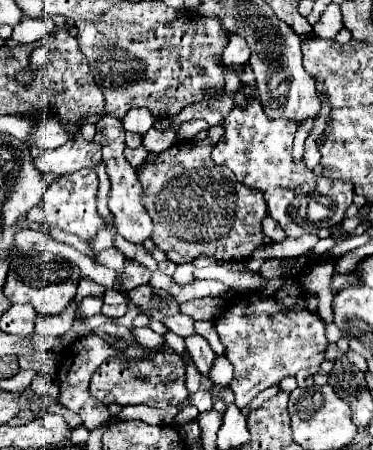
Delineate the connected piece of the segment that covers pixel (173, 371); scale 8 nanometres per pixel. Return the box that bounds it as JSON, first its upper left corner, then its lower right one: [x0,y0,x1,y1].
[90,349,188,407]

